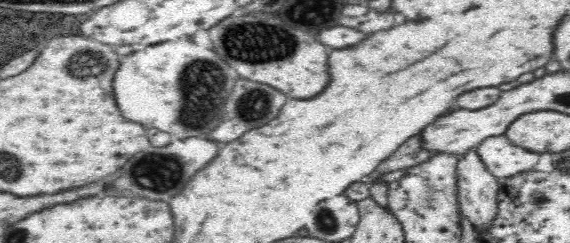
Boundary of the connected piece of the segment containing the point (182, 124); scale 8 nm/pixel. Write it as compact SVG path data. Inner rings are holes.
M181 37L181 40L177 40L177 42L149 46L149 48L143 48L139 52L125 56L113 78L113 94L115 94L121 114L131 122L139 122L143 126L171 132L177 139L195 136L207 137L213 128L217 128L221 124L225 96L229 96L229 93L233 92L238 78L238 75L233 76L233 72L229 72L229 66L215 52L205 50L205 48L197 46L195 42Z

